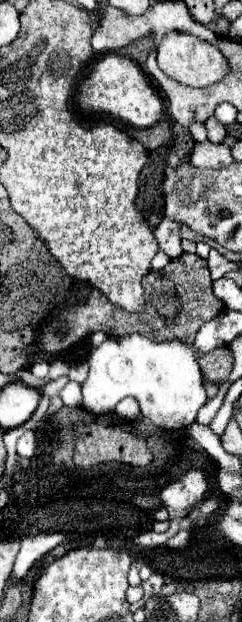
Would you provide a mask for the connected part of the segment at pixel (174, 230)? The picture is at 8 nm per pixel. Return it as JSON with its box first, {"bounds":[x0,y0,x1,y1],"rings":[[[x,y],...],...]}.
{"bounds":[155,218,183,258],"rings":[[[163,218],[163,222],[155,230],[155,238],[159,242],[159,248],[169,258],[179,258],[179,254],[183,254],[183,250],[181,250],[181,238],[179,238],[179,224],[175,224],[173,220]]]}

